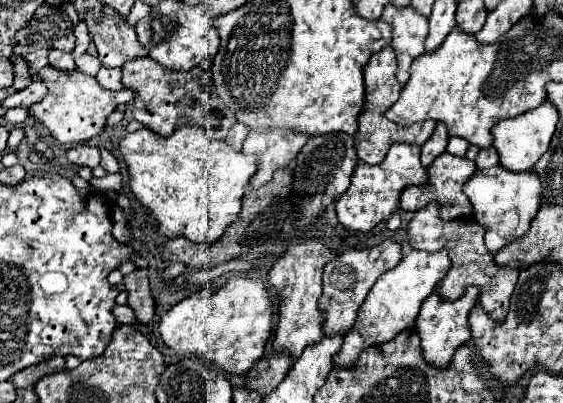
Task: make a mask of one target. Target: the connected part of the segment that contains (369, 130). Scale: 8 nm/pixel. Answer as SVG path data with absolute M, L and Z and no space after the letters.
M385 46L377 54L373 54L373 58L367 62L363 74L365 74L365 106L359 114L359 130L355 134L355 146L357 146L359 160L363 160L367 164L383 162L383 158L393 142L423 144L435 130L433 120L417 122L411 126L401 126L401 124L395 124L385 118L385 110L389 110L389 106L393 106L393 102L399 98L399 94L403 90L403 86L397 80L397 58L395 58L393 48Z

